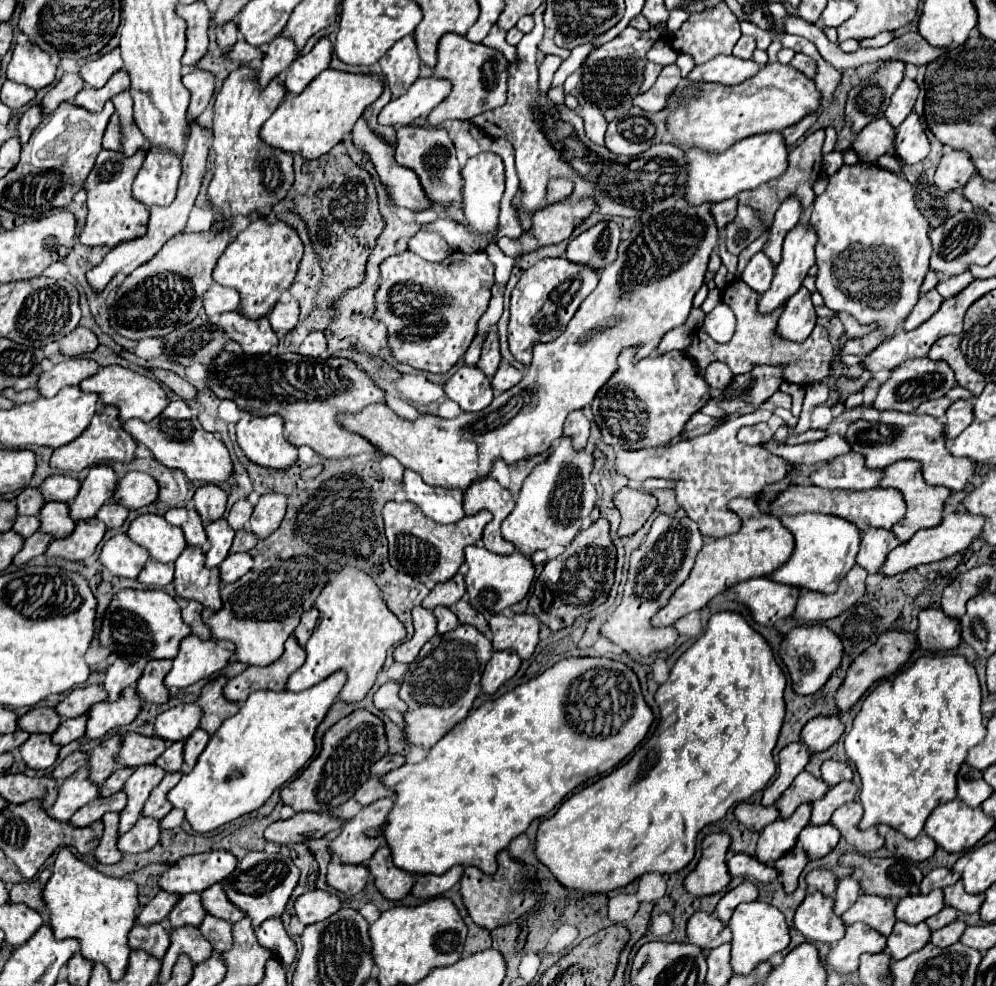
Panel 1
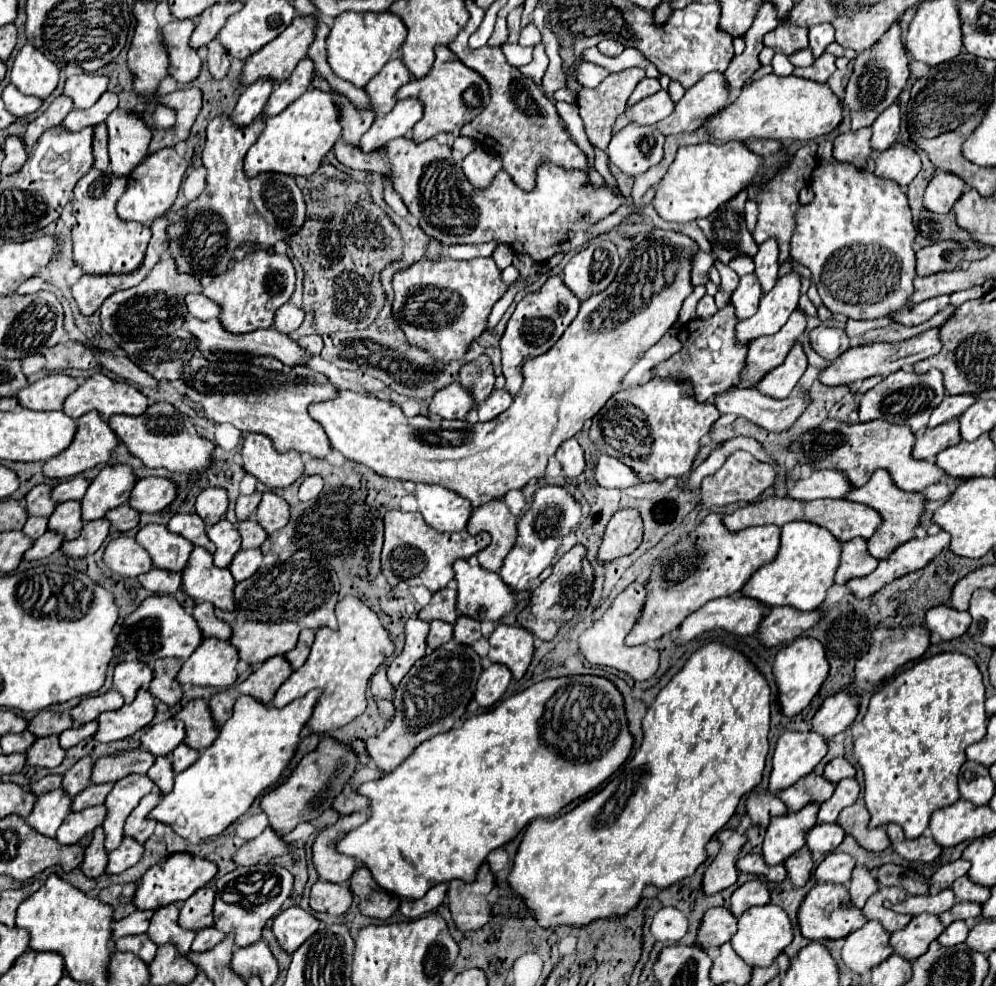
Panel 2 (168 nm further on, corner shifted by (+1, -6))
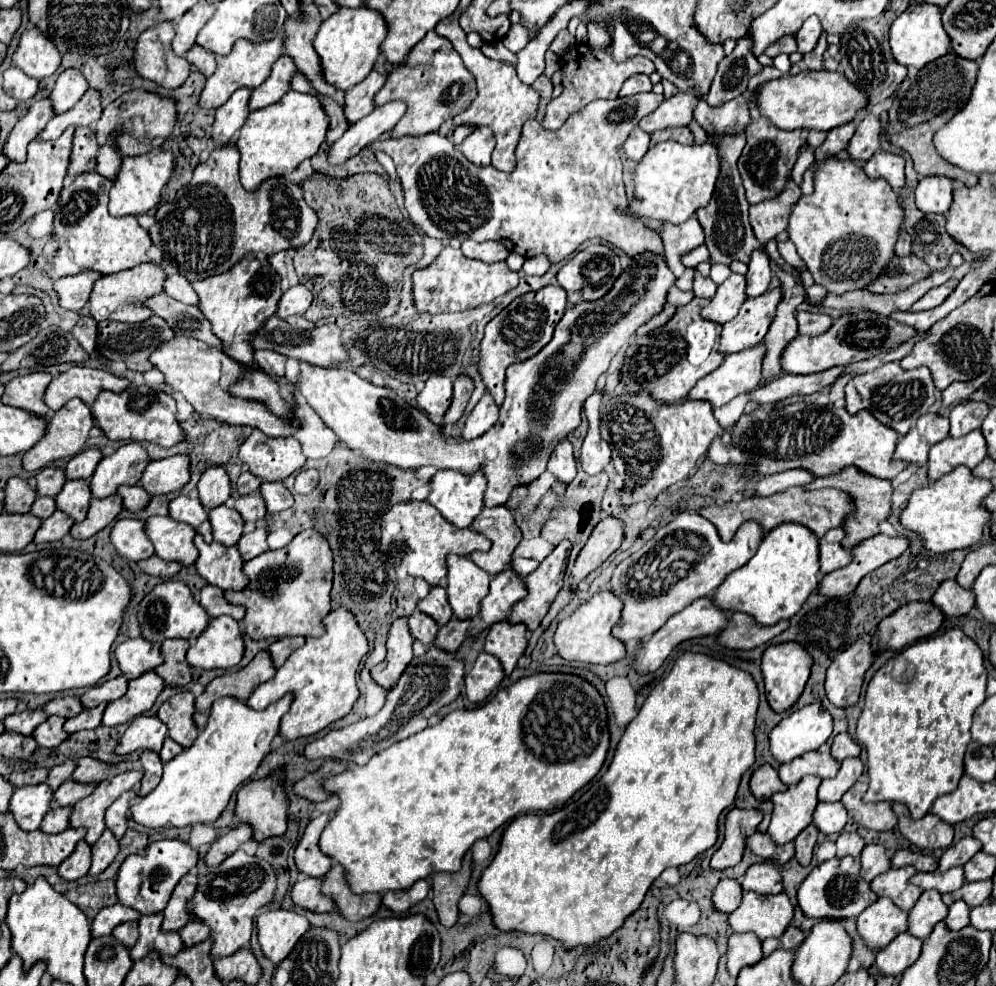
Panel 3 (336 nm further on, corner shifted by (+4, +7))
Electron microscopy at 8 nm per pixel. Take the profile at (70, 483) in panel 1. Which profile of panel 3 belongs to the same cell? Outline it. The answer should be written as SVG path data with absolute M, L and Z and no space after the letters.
M86 447L82 453L78 453L74 459L70 459L70 463L66 465L66 477L68 479L92 477L92 473L102 457L104 457L104 453L98 447Z

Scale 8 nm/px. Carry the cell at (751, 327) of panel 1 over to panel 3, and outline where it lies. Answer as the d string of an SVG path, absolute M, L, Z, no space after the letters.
M694 297L687 305L678 307L676 315L664 327L654 329L644 337L632 339L624 355L624 365L620 369L620 381L626 385L624 393L634 397L638 395L638 391L646 391L652 399L664 405L678 403L686 397L692 385L696 385L702 377L706 377L720 365L724 355L716 353L716 341L720 339L722 327L700 317L705 301Z

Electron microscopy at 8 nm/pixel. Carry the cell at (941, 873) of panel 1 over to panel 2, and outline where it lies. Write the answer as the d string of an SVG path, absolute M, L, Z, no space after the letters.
M955 860L955 862L947 864L947 866L941 866L941 868L931 876L931 890L929 890L929 894L935 896L935 894L939 894L941 890L951 888L951 884L953 884L957 878L961 878L961 876L965 876L965 874L969 872L969 866L971 866L971 864L969 864L967 860Z

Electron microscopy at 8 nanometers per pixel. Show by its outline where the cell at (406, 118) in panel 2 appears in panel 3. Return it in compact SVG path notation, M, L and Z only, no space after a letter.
M390 101L388 105L376 107L368 117L362 117L356 125L350 125L348 131L330 147L328 165L344 165L348 159L358 155L368 143L376 141L382 133L390 131L402 115L404 103L400 101Z

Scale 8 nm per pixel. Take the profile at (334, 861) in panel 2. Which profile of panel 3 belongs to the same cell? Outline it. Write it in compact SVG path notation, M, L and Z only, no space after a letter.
M324 813L316 819L312 819L294 851L294 861L300 873L308 875L308 877L324 877L324 873L328 873L328 869L332 867L332 861L328 861L328 857L324 857L318 851L318 837L324 829L324 825L328 823L328 819L332 817L332 813Z

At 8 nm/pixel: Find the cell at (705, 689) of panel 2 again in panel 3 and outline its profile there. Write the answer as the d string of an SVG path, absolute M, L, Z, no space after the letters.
M684 653L674 663L674 667L668 673L668 677L664 681L660 681L652 689L652 693L644 701L642 709L638 711L638 715L626 727L622 739L616 745L612 763L610 763L608 771L598 779L598 783L594 783L578 801L572 801L572 803L564 805L562 809L558 809L554 813L518 815L504 829L498 853L494 855L492 863L482 871L482 877L478 881L478 891L480 891L480 895L486 899L486 903L490 907L492 925L496 929L500 929L500 931L506 931L506 933L520 931L520 933L550 935L556 941L560 941L564 945L564 949L568 949L568 951L578 947L578 945L582 945L582 947L598 945L602 939L610 937L616 929L620 929L624 925L626 917L632 915L640 907L640 903L642 903L646 891L650 889L652 881L664 869L684 865L680 861L688 861L690 863L696 855L704 853L706 849L710 849L718 841L718 817L726 807L730 807L734 803L736 789L740 785L740 777L754 763L756 709L758 709L758 689L756 689L754 679L748 673L744 673L744 671L724 663L724 661L718 661L718 659L712 659L708 655L702 655L702 653Z

